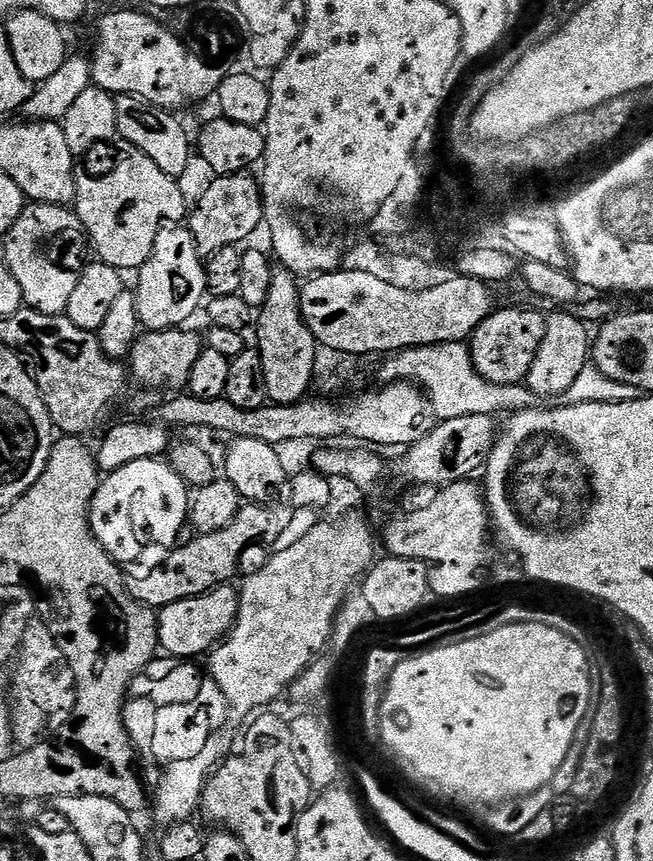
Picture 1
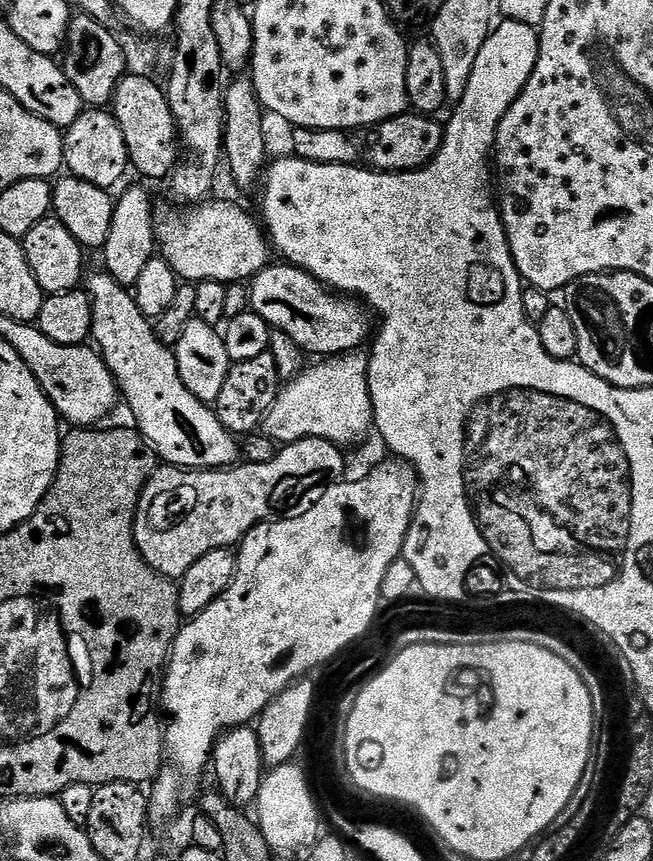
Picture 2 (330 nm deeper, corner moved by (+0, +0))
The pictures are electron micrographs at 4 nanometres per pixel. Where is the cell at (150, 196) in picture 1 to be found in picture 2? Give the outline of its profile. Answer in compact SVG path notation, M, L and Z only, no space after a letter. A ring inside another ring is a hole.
M215 200L189 207L184 213L159 209L155 223L159 255L184 282L213 280L230 285L251 281L270 264L270 241L265 229L246 209Z

